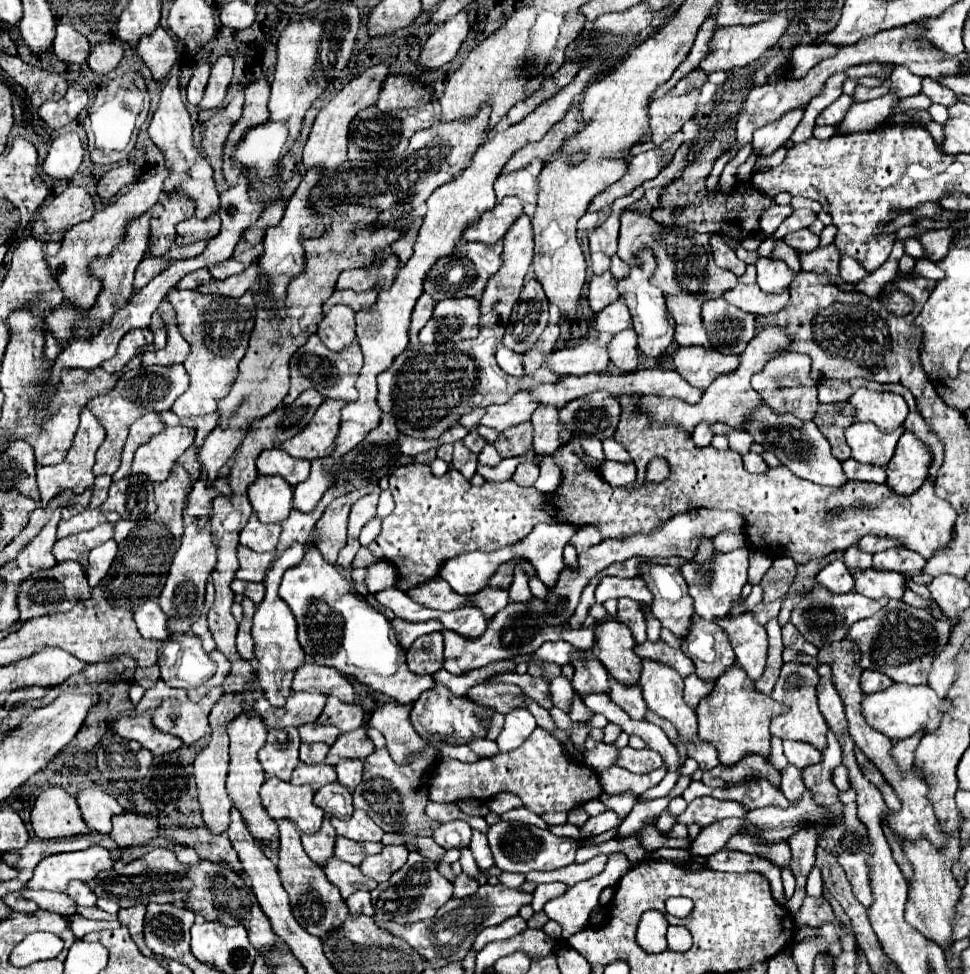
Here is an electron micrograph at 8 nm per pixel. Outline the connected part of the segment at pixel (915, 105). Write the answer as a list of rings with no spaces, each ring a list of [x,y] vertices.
[[[916,95],[916,97],[902,99],[900,105],[896,105],[894,111],[902,111],[902,109],[928,109],[930,105],[932,105],[930,97],[926,97],[926,95]]]

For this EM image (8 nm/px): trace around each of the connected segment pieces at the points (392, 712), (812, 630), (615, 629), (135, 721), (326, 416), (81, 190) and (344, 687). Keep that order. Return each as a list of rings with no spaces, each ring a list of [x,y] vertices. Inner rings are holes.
[[[384,703],[370,717],[370,727],[378,729],[386,737],[386,747],[396,763],[410,761],[412,755],[426,745],[410,723],[412,705]]]
[[[816,585],[812,591],[808,591],[808,595],[794,607],[790,621],[798,627],[798,631],[806,637],[806,641],[810,641],[812,645],[820,647],[824,643],[832,643],[838,639],[844,639],[848,635],[848,629],[866,617],[872,617],[874,613],[878,613],[884,605],[888,603],[888,599],[868,599],[856,591],[850,591],[846,595],[834,595],[828,589]]]
[[[606,617],[596,625],[592,653],[602,661],[608,673],[624,685],[638,683],[642,659],[634,653],[634,637],[626,623]]]
[[[148,713],[132,715],[132,717],[124,715],[118,721],[114,721],[110,725],[110,729],[116,735],[120,735],[122,739],[138,741],[140,745],[144,745],[146,749],[150,749],[154,755],[176,751],[176,749],[180,749],[184,745],[178,737],[168,735],[168,733],[162,733],[156,727],[152,727],[152,721],[150,721]]]
[[[326,399],[324,405],[320,405],[316,415],[312,417],[312,423],[302,433],[298,433],[296,439],[286,441],[282,449],[296,459],[312,461],[316,457],[324,457],[338,435],[342,405],[344,401]]]
[[[70,183],[60,195],[56,195],[46,207],[40,209],[32,235],[42,241],[60,241],[64,233],[94,215],[94,199],[82,185]]]
[[[304,663],[300,669],[296,669],[292,689],[322,691],[328,695],[336,695],[340,701],[354,701],[354,687],[350,685],[350,681],[344,675],[340,675],[340,671],[316,663]]]

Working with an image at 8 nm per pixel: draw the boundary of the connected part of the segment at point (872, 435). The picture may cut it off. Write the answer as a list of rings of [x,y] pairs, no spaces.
[[[856,421],[846,429],[846,441],[852,449],[852,459],[886,467],[894,455],[896,443],[906,429],[900,425],[894,431],[882,431],[872,423]]]

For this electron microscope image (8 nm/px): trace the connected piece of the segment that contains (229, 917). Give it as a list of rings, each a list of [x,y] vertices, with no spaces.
[[[202,859],[198,861],[196,865],[190,865],[186,871],[184,871],[184,877],[192,881],[192,889],[188,889],[188,897],[184,899],[184,907],[194,911],[196,915],[202,915],[206,921],[220,921],[224,925],[244,925],[248,929],[248,937],[252,941],[252,945],[260,951],[264,949],[264,945],[272,945],[272,941],[280,941],[274,933],[272,933],[272,927],[268,925],[268,917],[264,917],[264,913],[260,911],[258,907],[258,901],[256,901],[256,895],[252,893],[252,887],[246,883],[246,879],[236,873],[228,863],[224,861],[208,861],[208,859]]]

